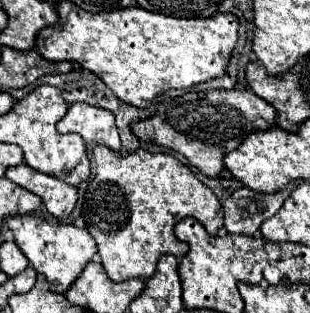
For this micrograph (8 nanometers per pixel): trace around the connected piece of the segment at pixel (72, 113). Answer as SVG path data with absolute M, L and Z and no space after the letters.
M71 104L63 120L57 122L57 130L61 134L75 132L87 144L103 144L111 150L121 148L121 138L115 126L115 116L103 108L89 104Z

